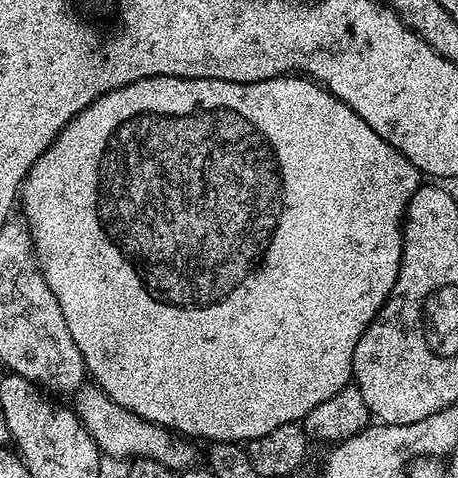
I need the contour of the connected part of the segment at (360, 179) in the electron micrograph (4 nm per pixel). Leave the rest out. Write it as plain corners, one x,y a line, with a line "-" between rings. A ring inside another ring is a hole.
287,75
287,76
284,76
284,77
273,77
273,78
272,78
272,79
268,79
268,80
267,80
267,81
257,81
257,82
256,82
256,83
236,83
236,82
235,82
235,81
221,81
221,80
220,80
220,79
184,79
184,78
183,78
183,77
145,77
145,78
144,78
144,79
140,79
140,80
139,80
139,81
133,81
133,82
132,82
132,83
131,83
131,85
125,85
125,86
124,86
124,87
120,87
120,88
119,88
119,89
113,89
113,90
112,90
112,91
108,91
108,92
107,92
107,93
103,93
103,94
102,94
102,96
100,96
100,97
98,97
98,98
96,98
96,99
95,99
95,100
94,100
94,102
92,102
92,104
91,104
91,105
89,105
89,106
88,106
88,107
84,107
84,111
80,111
80,112
79,112
79,113
78,113
78,114
76,114
76,116
74,116
74,117
73,117
73,118
72,118
72,120
71,120
71,121
69,121
69,123
67,123
67,125
66,125
66,126
65,126
65,127
63,127
63,129
61,129
61,130
60,130
60,131
59,131
59,133
58,133
58,137
57,137
57,138
56,138
56,140
54,140
54,142
53,142
53,143
51,143
51,145
49,145
49,146
48,146
48,147
47,147
47,149
46,149
46,150
45,150
45,151
44,151
44,155
40,155
40,159
36,159
36,163
35,163
35,164
34,164
34,165
33,165
33,167
31,167
31,168
30,168
30,170
29,170
29,171
27,171
27,172
26,172
26,179
25,179
25,181
23,181
23,182
22,182
22,187
21,187
21,190
20,190
20,202
21,202
21,201
22,201
22,209
23,209
23,211
24,211
24,212
26,212
26,217
25,217
25,216
24,216
24,224
25,224
25,226
26,226
26,228
27,228
27,229
29,229
29,231
30,231
30,238
31,238
31,239
32,239
32,240
33,240
33,241
34,241
34,255
35,255
35,257
37,257
37,259
38,259
38,267
39,267
39,269
41,269
41,270
42,270
42,274
43,274
43,275
44,275
44,279
45,279
45,280
46,280
46,282
47,282
47,283
48,283
48,287
52,287
52,295
56,295
56,299
57,299
57,300
58,300
58,302
59,302
59,303
60,303
60,311
64,311
64,323
68,323
68,331
72,331
72,339
76,339
76,347
80,347
80,355
81,355
81,356
82,356
82,358
83,358
83,359
84,359
84,363
85,363
85,364
86,364
86,372
87,372
87,374
89,374
89,376
90,376
90,377
91,377
91,378
92,378
92,381
93,381
93,384
95,384
95,385
97,385
97,386
98,386
98,388
100,388
100,389
103,389
103,390
104,390
104,392
105,392
105,393
107,393
107,395
109,395
109,396
110,396
110,398
112,398
112,400
113,400
113,401
114,401
114,402
115,402
115,403
117,403
117,404
118,404
118,405
119,405
119,406
120,406
120,407
124,407
124,408
125,408
125,409
131,409
131,411
133,411
133,412
134,412
134,413
135,413
135,414
136,414
136,415
140,415
140,416
141,416
141,417
143,417
143,418
144,418
144,419
148,419
148,420
149,420
149,421
151,421
151,422
152,422
152,423
156,423
156,424
157,424
157,425
162,425
162,426
163,426
163,427
164,427
164,428
166,428
166,429
169,429
169,430
171,430
171,431
173,431
173,432
175,432
175,433
177,433
177,434
179,434
179,435
185,435
185,436
186,436
186,437
187,437
187,438
190,438
190,439
199,439
199,438
198,438
198,437
203,437
203,439
204,439
204,440
206,440
206,443
213,443
213,442
216,442
216,441
237,441
237,442
239,442
239,443
249,443
249,442
252,442
252,441
254,441
254,440
256,440
256,439
257,439
257,437
263,437
263,436
264,436
264,435
268,435
268,431
276,431
276,427
284,427
284,423
298,423
298,422
301,422
301,420
302,420
302,418
304,418
304,417
305,417
305,416
306,416
306,415
308,415
308,413
309,413
309,412
310,412
310,411
312,411
312,409
313,409
313,408
314,408
314,407
317,407
317,406
319,406
319,404
320,404
320,403
324,403
324,401
325,401
325,400
328,400
328,399
332,399
332,398
333,398
333,396
334,396
334,395
336,395
336,394
337,394
337,393
338,393
338,392
339,392
339,391
341,391
341,389
342,389
342,388
344,388
344,387
345,387
345,386
346,386
346,385
348,385
348,384
351,384
351,381
352,381
352,374
353,374
353,371
354,371
354,352
355,352
355,351
356,351
356,343
360,343
360,339
361,339
361,338
362,338
362,336
363,336
363,335
364,335
364,331
365,331
365,330
366,330
366,329
367,329
367,328
368,328
368,327
369,327
369,326
370,326
370,324
371,324
371,323
372,323
372,319
373,319
373,318
374,318
374,316
375,316
375,315
376,315
376,314
377,314
377,313
378,313
378,312
379,312
379,311
381,311
381,310
382,310
382,304
383,304
383,303
385,303
385,302
386,302
386,300
387,300
387,299
388,299
388,295
389,295
389,294
390,294
390,292
391,292
391,291
392,291
392,287
393,287
393,286
394,286
394,284
395,284
395,283
396,283
396,279
397,279
397,278
398,278
398,272
399,272
399,271
400,271
400,267
401,267
401,266
402,266
402,243
401,243
401,240
400,240
400,218
401,218
401,217
402,217
402,216
403,216
403,214
405,214
405,212
406,212
406,204
407,204
407,203
408,203
408,202
410,202
410,196
412,196
412,195
413,195
413,193
416,193
416,192
419,192
419,189
420,189
420,185
418,185
418,180
420,180
420,174
419,174
419,172
418,172
418,169
417,169
417,168
416,168
416,167
415,167
415,166
414,166
414,165
413,165
413,163
412,163
412,162
410,162
410,161
409,161
409,160
408,160
408,159
407,159
407,158
406,158
406,157
405,157
405,156
404,156
404,155
400,155
400,151
396,151
396,147
392,147
392,146
391,146
391,145
390,145
390,144
388,144
388,143
387,143
387,142
386,142
386,141
385,141
385,140
384,140
384,139
380,139
380,135
376,135
376,131
372,131
372,127
368,127
368,123
364,123
364,119
360,119
360,115
356,115
356,114
355,114
355,113
353,113
353,112
352,112
352,111
351,111
351,110
350,110
350,108
349,108
349,107
348,107
348,106
346,106
346,104
345,104
345,103
344,103
344,102
343,102
343,101
341,101
341,100
340,100
340,99
336,99
336,98
335,98
335,97
333,97
333,96
332,96
332,95
331,95
331,93
330,93
330,92
329,92
329,91
328,91
328,90
326,90
326,89
324,89
324,88
322,88
322,86
321,86
321,85
319,85
319,84
317,84
317,83
315,83
315,82
313,82
313,81
311,81
311,80
309,80
309,79
307,79
307,78
306,78
306,77
305,77
305,76
302,76
302,75

